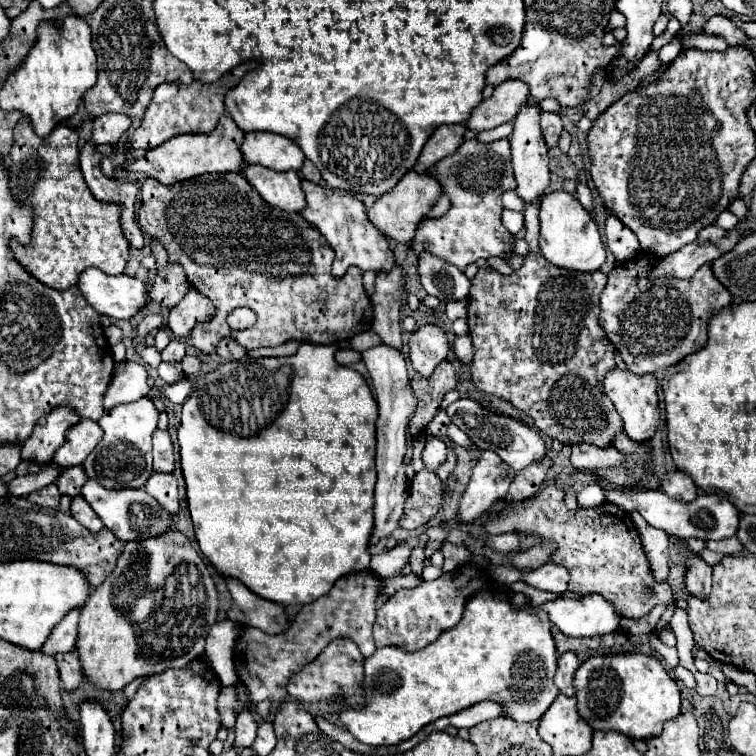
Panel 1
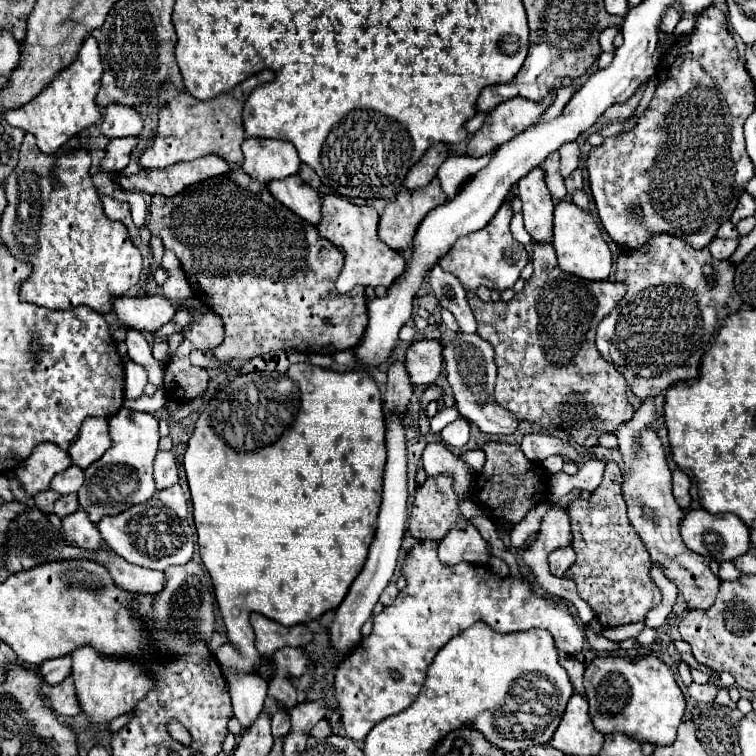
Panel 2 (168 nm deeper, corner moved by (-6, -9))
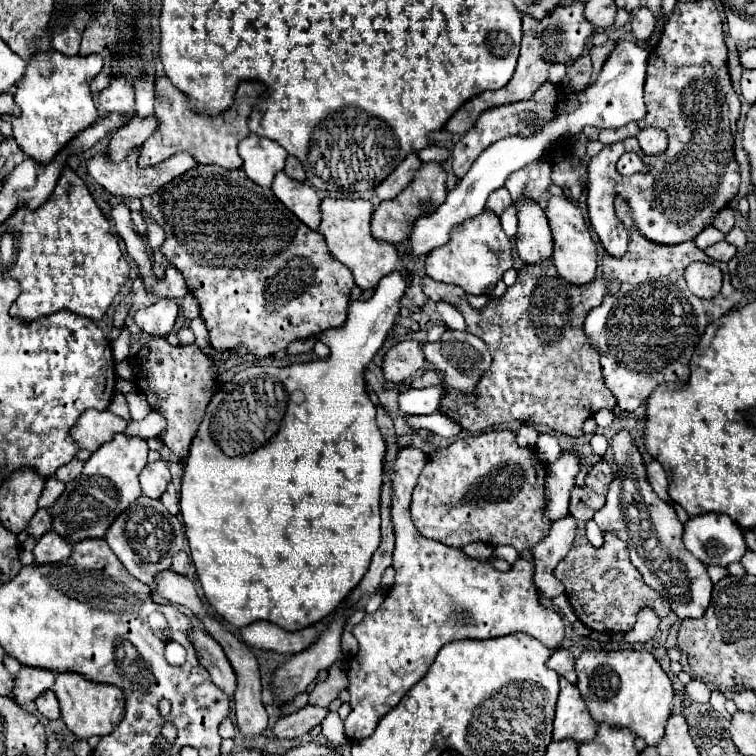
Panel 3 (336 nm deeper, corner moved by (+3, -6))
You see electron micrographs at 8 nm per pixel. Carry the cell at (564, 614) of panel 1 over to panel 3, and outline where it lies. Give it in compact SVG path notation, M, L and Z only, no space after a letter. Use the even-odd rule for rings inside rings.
M401 450L395 466L391 466L395 584L379 610L353 628L359 652L349 660L347 670L351 712L345 718L345 734L349 740L371 736L379 720L427 674L439 650L453 640L487 640L523 632L557 650L565 636L561 616L539 602L529 560L519 558L509 572L497 572L491 562L469 558L461 548L429 540L415 530L409 514L411 486L417 484L425 462L427 454L423 450Z

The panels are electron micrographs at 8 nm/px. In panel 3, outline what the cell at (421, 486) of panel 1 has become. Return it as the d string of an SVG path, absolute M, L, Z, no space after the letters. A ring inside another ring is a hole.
M491 430L465 440L455 440L445 448L437 448L429 456L413 490L411 518L423 536L447 546L463 548L471 542L485 542L489 546L509 544L517 552L523 552L533 548L551 526L547 518L543 518L545 474L545 464L539 460L535 450L519 446L511 430Z

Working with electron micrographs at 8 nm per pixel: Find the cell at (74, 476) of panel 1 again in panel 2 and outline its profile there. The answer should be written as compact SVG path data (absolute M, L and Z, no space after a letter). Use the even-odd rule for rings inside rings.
M76 493L60 497L60 499L56 501L56 505L54 505L54 513L56 513L58 517L66 517L66 515L70 515L70 513L74 513L74 511L78 511L78 497L76 497Z

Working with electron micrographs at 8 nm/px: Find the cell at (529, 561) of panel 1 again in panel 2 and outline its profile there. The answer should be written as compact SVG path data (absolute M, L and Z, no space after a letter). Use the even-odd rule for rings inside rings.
M560 547L556 551L550 553L548 561L550 561L550 573L556 577L564 577L564 573L570 569L570 565L574 563L576 555L572 547Z

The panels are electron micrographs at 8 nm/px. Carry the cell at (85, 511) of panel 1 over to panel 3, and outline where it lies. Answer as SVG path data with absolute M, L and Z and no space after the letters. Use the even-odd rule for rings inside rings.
M47 532L35 546L35 564L53 564L53 562L65 562L67 556L71 556L71 544L65 542L55 532Z

